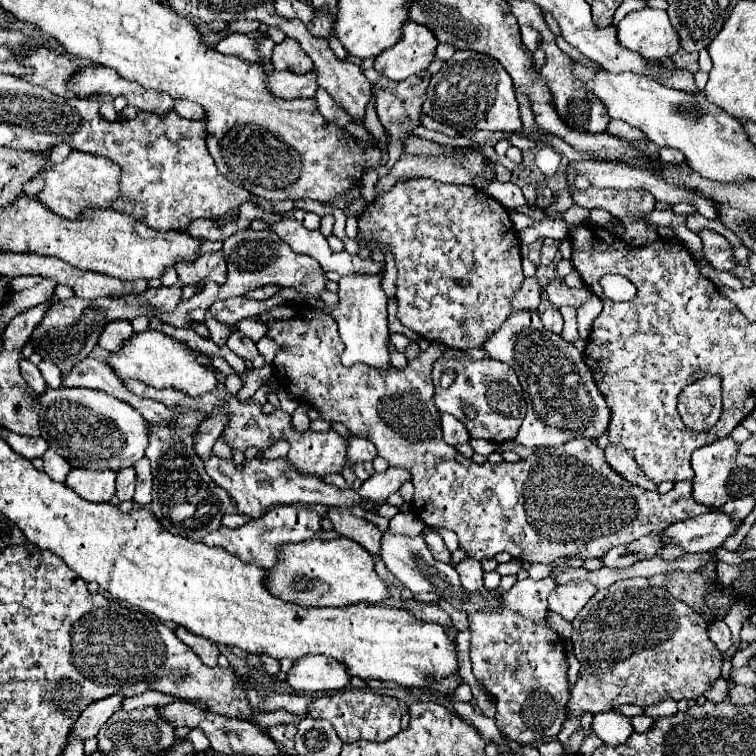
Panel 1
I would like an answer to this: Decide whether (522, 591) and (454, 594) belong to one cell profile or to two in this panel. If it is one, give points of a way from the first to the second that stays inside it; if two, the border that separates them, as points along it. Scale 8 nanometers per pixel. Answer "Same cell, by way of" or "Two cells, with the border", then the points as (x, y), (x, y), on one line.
Two cells, with the border (468, 614), (474, 614), (475, 612), (501, 611), (505, 607), (505, 603), (502, 599), (503, 593)

